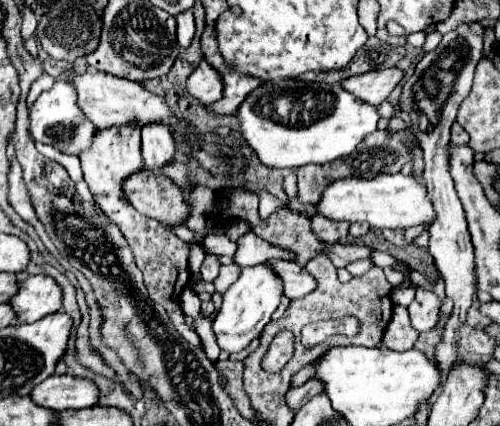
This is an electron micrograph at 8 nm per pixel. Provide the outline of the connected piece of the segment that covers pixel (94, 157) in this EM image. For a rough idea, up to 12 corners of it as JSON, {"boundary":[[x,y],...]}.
{"boundary":[[140,125],[98,129],[78,157],[150,297],[184,327],[188,245],[140,215],[120,181],[142,169]]}

